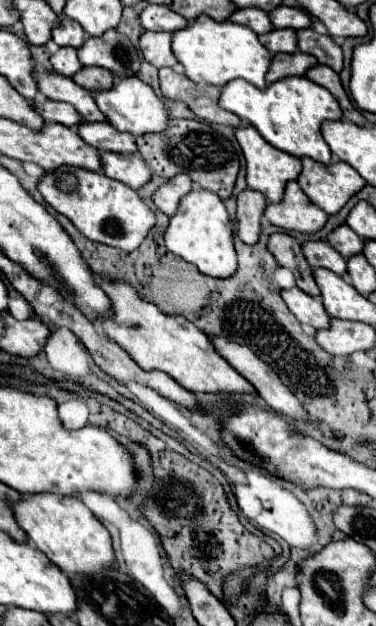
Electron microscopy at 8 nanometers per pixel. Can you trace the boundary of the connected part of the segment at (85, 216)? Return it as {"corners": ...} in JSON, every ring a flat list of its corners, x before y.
{"corners":[[76,169,76,179,78,179,78,189,74,193,64,193,58,189,58,175,48,173,46,177,42,177,38,191,42,193,48,205,52,205,58,213,68,217,74,223,74,227,90,241,106,243,110,247,118,247,128,253,138,249,144,237,156,225,154,211,138,197,136,191,122,185,120,181,106,177,104,173]]}

